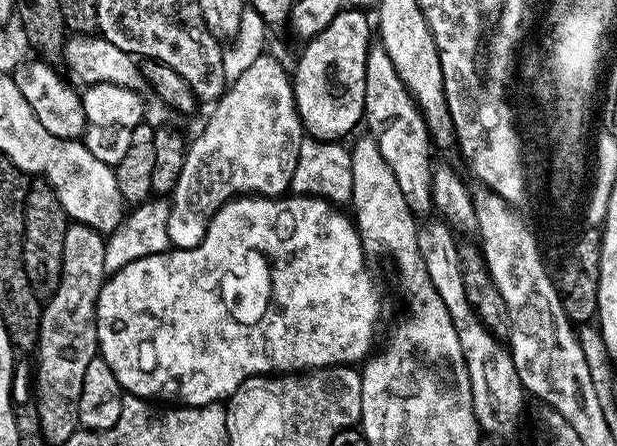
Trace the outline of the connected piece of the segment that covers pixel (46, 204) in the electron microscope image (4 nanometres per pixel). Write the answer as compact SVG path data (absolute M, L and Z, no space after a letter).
M38 179L31 184L28 199L25 202L24 219L24 249L22 250L22 265L26 275L34 285L34 291L40 297L54 294L62 276L62 250L64 249L64 234L67 233L70 220L66 210L56 197L55 190L46 180Z

